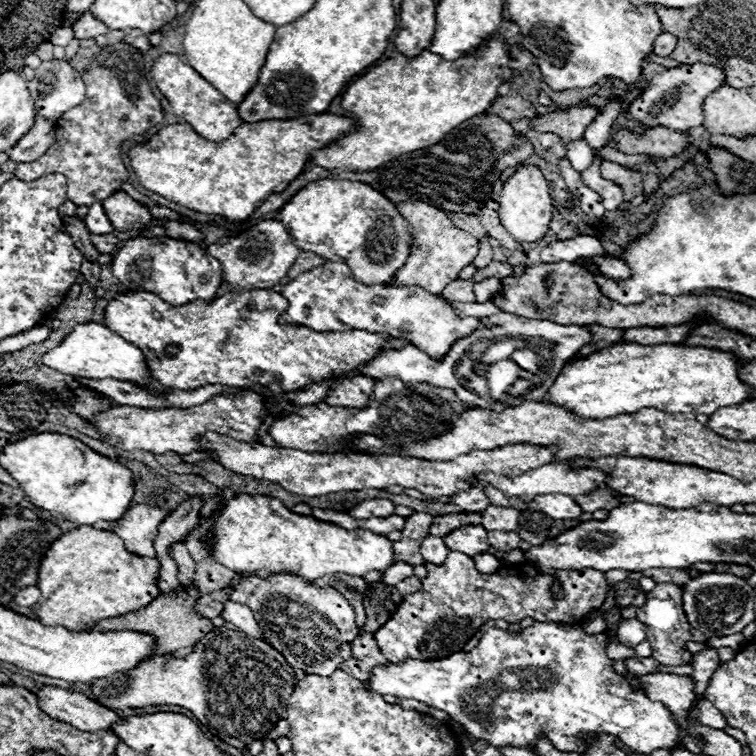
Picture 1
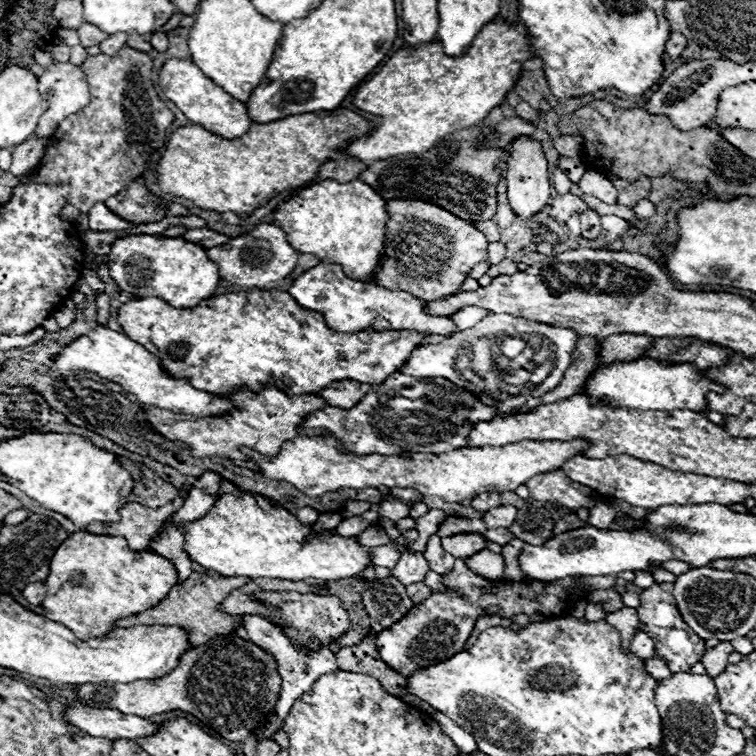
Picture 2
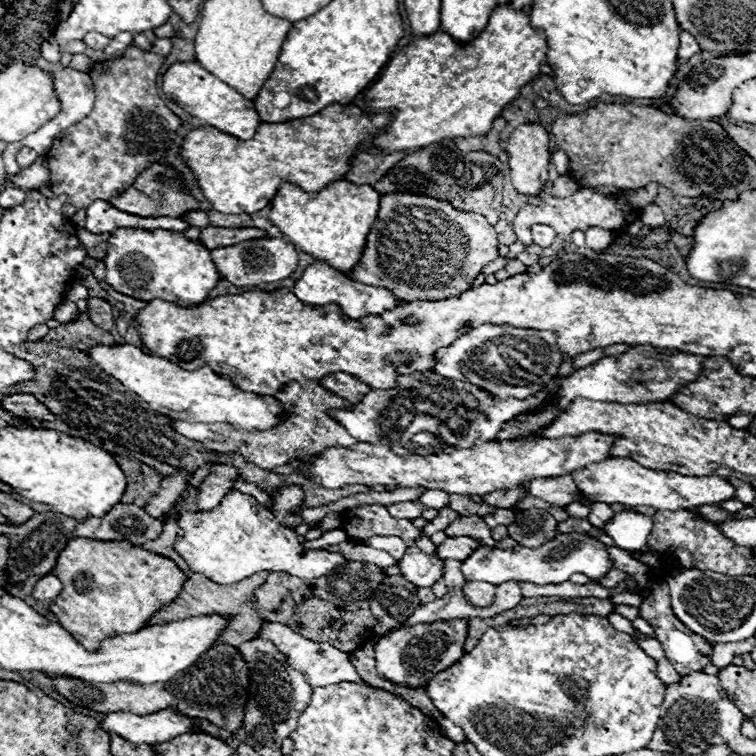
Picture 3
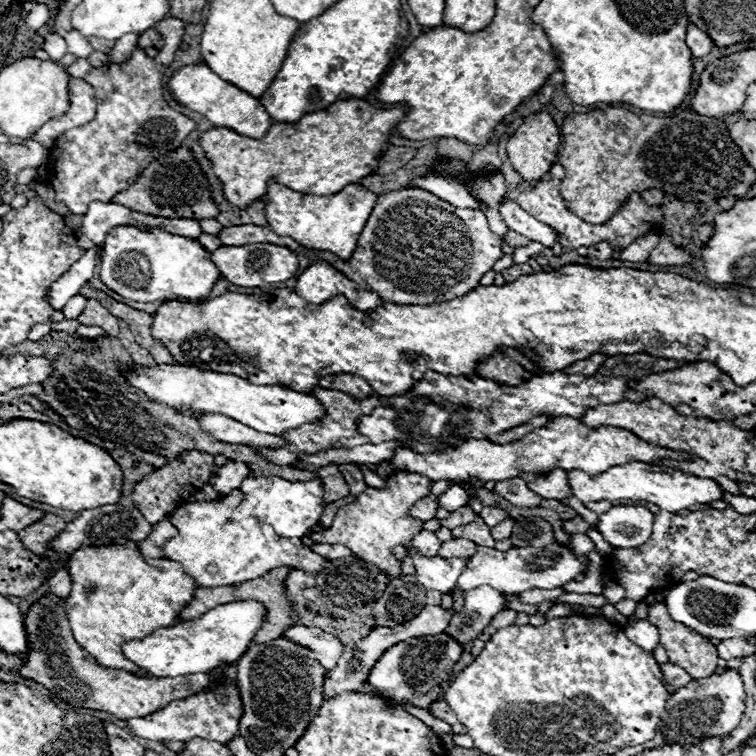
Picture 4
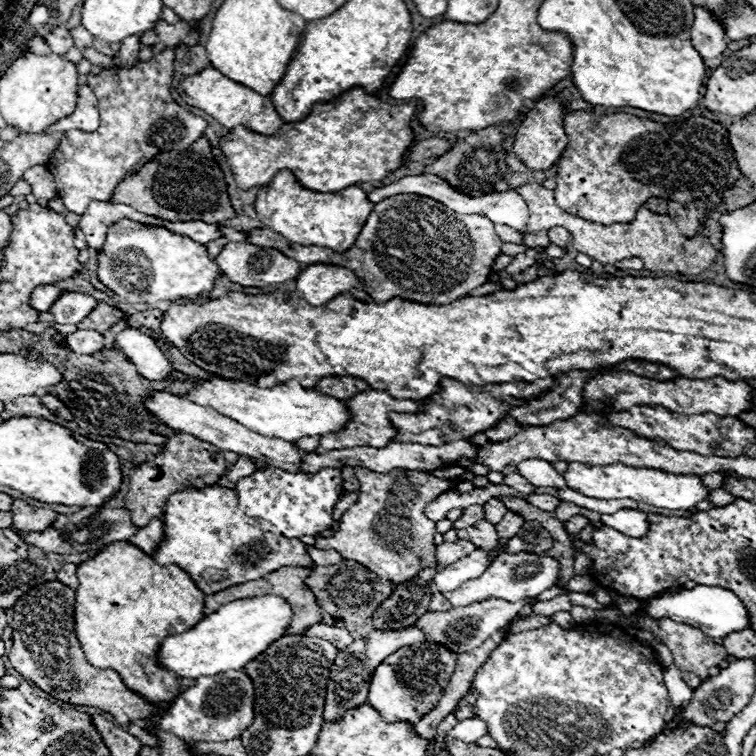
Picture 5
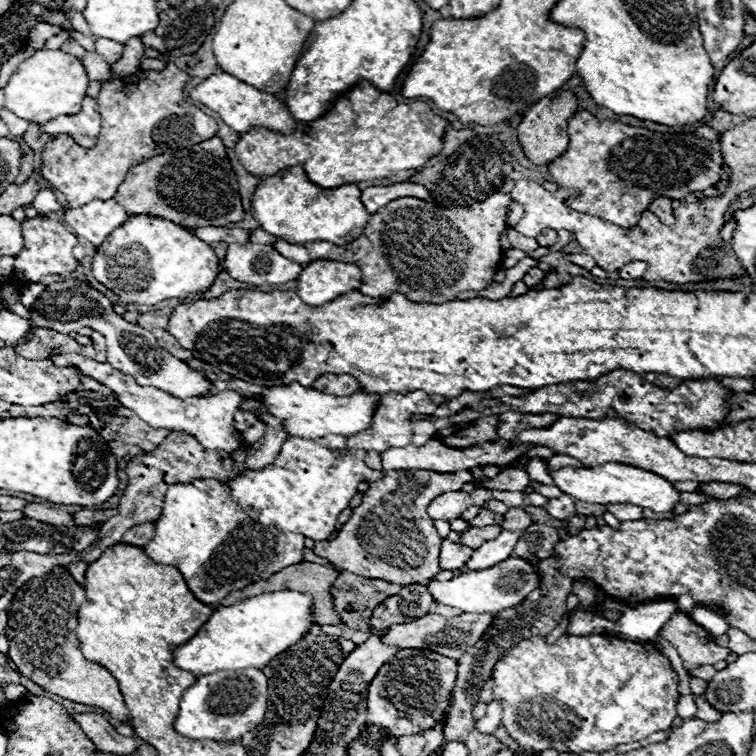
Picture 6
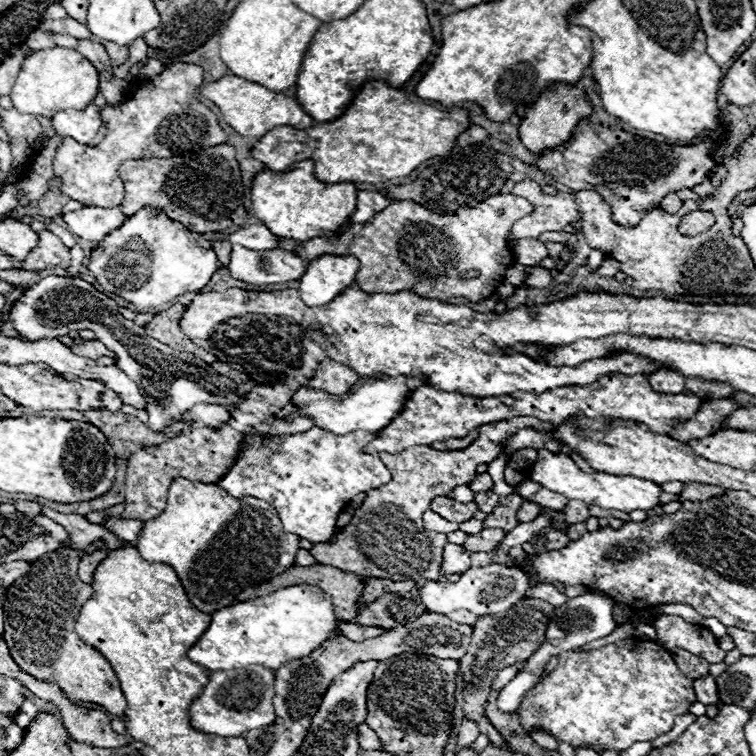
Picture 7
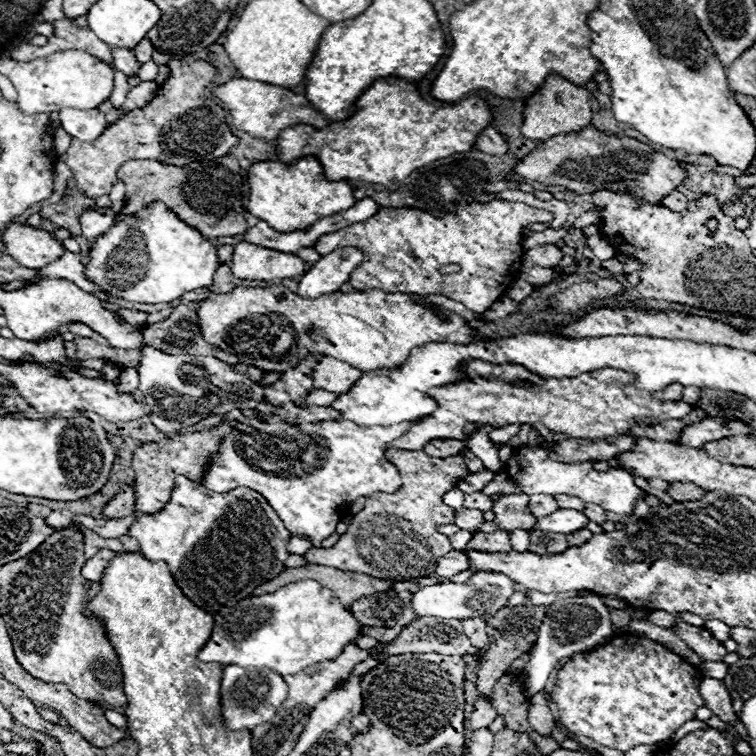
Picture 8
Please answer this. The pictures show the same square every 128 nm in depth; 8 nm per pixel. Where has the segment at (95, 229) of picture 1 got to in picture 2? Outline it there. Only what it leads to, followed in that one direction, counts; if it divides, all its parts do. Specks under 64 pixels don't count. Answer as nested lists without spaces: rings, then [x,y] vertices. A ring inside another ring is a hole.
[[[102,202],[92,206],[92,210],[88,212],[88,218],[90,218],[90,230],[96,230],[96,232],[108,232],[108,230],[126,230],[126,228],[132,228],[134,224],[128,224],[124,222],[122,218],[118,218],[116,214],[112,214]]]

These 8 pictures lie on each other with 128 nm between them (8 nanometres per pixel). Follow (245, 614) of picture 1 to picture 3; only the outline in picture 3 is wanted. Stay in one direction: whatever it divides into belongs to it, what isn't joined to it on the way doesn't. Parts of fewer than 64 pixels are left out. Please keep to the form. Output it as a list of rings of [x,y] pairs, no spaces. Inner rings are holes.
[[[262,622],[262,628],[258,632],[258,638],[264,638],[264,640],[270,640],[274,642],[276,648],[280,648],[280,652],[286,656],[288,664],[302,672],[306,682],[312,684],[312,686],[326,686],[326,684],[336,684],[336,682],[362,682],[360,676],[356,674],[354,666],[350,664],[348,660],[348,654],[346,652],[340,652],[336,650],[334,646],[326,644],[326,642],[312,642],[312,640],[306,640],[302,636],[298,636],[296,632],[292,632],[288,626],[284,624],[278,624],[278,622]]]

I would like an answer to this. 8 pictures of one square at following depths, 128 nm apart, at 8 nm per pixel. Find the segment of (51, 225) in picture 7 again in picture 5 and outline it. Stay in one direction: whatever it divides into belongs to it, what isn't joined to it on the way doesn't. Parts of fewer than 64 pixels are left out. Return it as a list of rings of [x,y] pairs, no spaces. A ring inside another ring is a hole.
[[[44,166],[28,168],[22,178],[32,186],[34,196],[40,196],[40,198],[46,198],[46,200],[56,198],[56,188],[54,188],[52,174]]]

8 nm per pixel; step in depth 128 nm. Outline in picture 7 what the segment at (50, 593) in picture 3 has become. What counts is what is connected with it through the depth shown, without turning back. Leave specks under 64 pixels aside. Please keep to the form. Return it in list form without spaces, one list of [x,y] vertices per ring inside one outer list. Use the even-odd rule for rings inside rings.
[[[108,552],[104,554],[86,554],[82,560],[80,560],[80,566],[78,566],[78,578],[86,584],[92,584],[92,574],[96,570],[96,566],[108,556]]]

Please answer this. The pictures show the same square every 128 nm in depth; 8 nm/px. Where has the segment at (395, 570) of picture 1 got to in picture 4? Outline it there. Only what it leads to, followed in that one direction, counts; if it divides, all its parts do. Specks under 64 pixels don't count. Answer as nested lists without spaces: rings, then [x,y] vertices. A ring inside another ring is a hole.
[[[414,546],[408,550],[410,560],[414,564],[414,578],[426,588],[426,590],[438,590],[438,592],[448,592],[456,584],[460,572],[464,570],[468,558],[428,558],[420,554]]]

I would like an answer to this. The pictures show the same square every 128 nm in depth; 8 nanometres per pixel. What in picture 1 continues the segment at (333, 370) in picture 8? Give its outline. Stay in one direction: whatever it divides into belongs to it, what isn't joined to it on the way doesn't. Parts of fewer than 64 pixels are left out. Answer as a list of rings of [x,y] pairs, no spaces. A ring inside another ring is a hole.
[[[348,378],[332,386],[332,394],[328,394],[324,402],[342,408],[366,408],[374,386],[376,382],[372,382],[372,378]]]

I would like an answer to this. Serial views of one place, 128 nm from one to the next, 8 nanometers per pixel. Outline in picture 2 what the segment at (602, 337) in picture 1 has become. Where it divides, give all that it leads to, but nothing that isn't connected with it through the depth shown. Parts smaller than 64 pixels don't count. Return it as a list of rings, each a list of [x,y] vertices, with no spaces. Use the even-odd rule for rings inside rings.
[[[582,338],[576,346],[576,352],[572,356],[572,362],[568,366],[568,370],[564,372],[560,384],[544,394],[542,398],[532,398],[528,400],[522,408],[518,408],[516,412],[528,412],[530,408],[538,406],[538,404],[552,404],[558,400],[566,400],[574,394],[580,392],[584,380],[590,376],[590,372],[598,366],[598,350],[600,350],[600,340],[596,338]]]

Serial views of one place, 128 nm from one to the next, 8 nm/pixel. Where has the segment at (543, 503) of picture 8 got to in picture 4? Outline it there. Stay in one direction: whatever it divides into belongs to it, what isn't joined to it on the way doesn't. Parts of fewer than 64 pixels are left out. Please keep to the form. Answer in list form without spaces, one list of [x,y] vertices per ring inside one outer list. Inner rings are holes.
[[[508,518],[508,520],[504,520],[504,522],[496,524],[496,526],[492,526],[492,528],[490,528],[490,530],[492,530],[492,538],[494,538],[494,540],[510,538],[510,534],[512,534],[512,526],[514,526],[514,520],[512,520],[512,518]]]

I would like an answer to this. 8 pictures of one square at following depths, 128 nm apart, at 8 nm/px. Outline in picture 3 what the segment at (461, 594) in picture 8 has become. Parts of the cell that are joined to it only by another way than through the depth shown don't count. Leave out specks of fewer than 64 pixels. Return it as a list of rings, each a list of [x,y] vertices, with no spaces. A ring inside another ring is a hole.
[[[570,532],[570,534],[558,534],[554,540],[546,542],[540,548],[524,548],[516,546],[512,550],[500,550],[500,548],[488,548],[480,546],[476,554],[470,554],[462,562],[462,574],[468,582],[490,582],[490,584],[502,584],[508,580],[524,580],[534,584],[560,584],[570,580],[574,572],[580,572],[592,580],[604,578],[614,568],[614,562],[610,560],[610,554],[606,550],[606,544],[598,540],[598,536]]]

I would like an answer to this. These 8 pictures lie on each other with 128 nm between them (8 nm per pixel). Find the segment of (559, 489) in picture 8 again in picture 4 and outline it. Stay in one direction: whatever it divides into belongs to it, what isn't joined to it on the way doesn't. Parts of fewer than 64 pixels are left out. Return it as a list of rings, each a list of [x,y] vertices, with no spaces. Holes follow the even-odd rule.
[[[628,462],[622,466],[612,466],[596,478],[584,474],[582,470],[568,472],[568,484],[572,486],[572,494],[582,502],[620,502],[620,500],[644,500],[652,502],[666,512],[680,512],[690,508],[692,504],[710,504],[720,500],[724,490],[712,478],[700,478],[684,474],[680,470],[668,470],[664,466],[650,466],[644,462]]]

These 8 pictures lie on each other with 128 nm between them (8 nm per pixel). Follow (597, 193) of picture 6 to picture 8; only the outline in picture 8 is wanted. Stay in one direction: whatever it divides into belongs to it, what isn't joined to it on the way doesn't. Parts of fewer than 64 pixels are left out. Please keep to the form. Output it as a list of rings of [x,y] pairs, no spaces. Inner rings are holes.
[[[586,126],[580,132],[558,134],[536,146],[526,154],[514,168],[518,176],[542,182],[564,186],[576,194],[588,194],[596,190],[610,190],[616,194],[634,194],[646,204],[660,204],[660,200],[676,190],[686,180],[686,168],[682,160],[668,158],[662,152],[656,152],[652,146],[638,142],[628,136],[604,134],[594,126]]]

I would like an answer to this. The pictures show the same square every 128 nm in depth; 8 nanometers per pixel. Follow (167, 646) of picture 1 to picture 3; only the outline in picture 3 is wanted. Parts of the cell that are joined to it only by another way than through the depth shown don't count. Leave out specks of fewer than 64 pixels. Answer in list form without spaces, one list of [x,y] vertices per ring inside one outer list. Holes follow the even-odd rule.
[[[192,574],[184,586],[182,586],[182,592],[180,596],[162,606],[156,614],[152,614],[152,618],[148,620],[148,624],[166,624],[166,622],[172,622],[172,620],[186,620],[190,616],[208,616],[208,614],[218,614],[218,616],[224,616],[228,618],[228,626],[220,632],[218,640],[224,642],[224,644],[232,644],[232,646],[240,646],[240,642],[244,640],[252,640],[258,636],[258,630],[260,630],[260,618],[258,614],[254,612],[252,604],[248,602],[248,598],[252,596],[254,588],[258,588],[264,580],[268,578],[268,574],[252,574],[240,582],[234,582],[234,584],[228,584],[228,586],[222,586],[222,584],[216,584],[212,580],[208,580],[206,576],[202,574]]]

